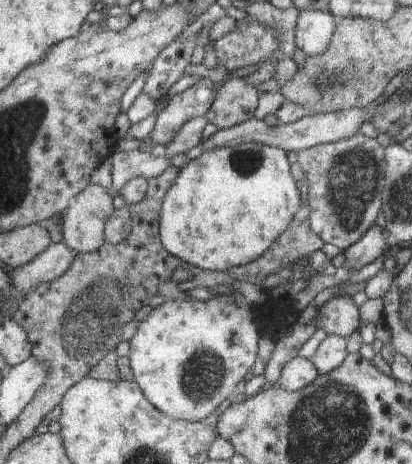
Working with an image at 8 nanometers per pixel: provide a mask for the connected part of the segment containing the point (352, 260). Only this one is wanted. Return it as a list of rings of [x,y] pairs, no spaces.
[[[374,224],[368,232],[351,247],[344,250],[345,262],[343,268],[348,272],[358,271],[386,253],[388,245],[381,227]]]

